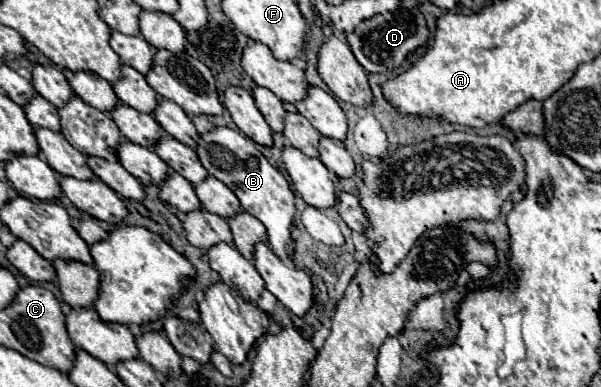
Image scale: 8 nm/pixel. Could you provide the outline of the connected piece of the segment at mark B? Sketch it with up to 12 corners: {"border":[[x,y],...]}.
{"border":[[200,136],[196,154],[290,258],[288,180],[248,136]]}

